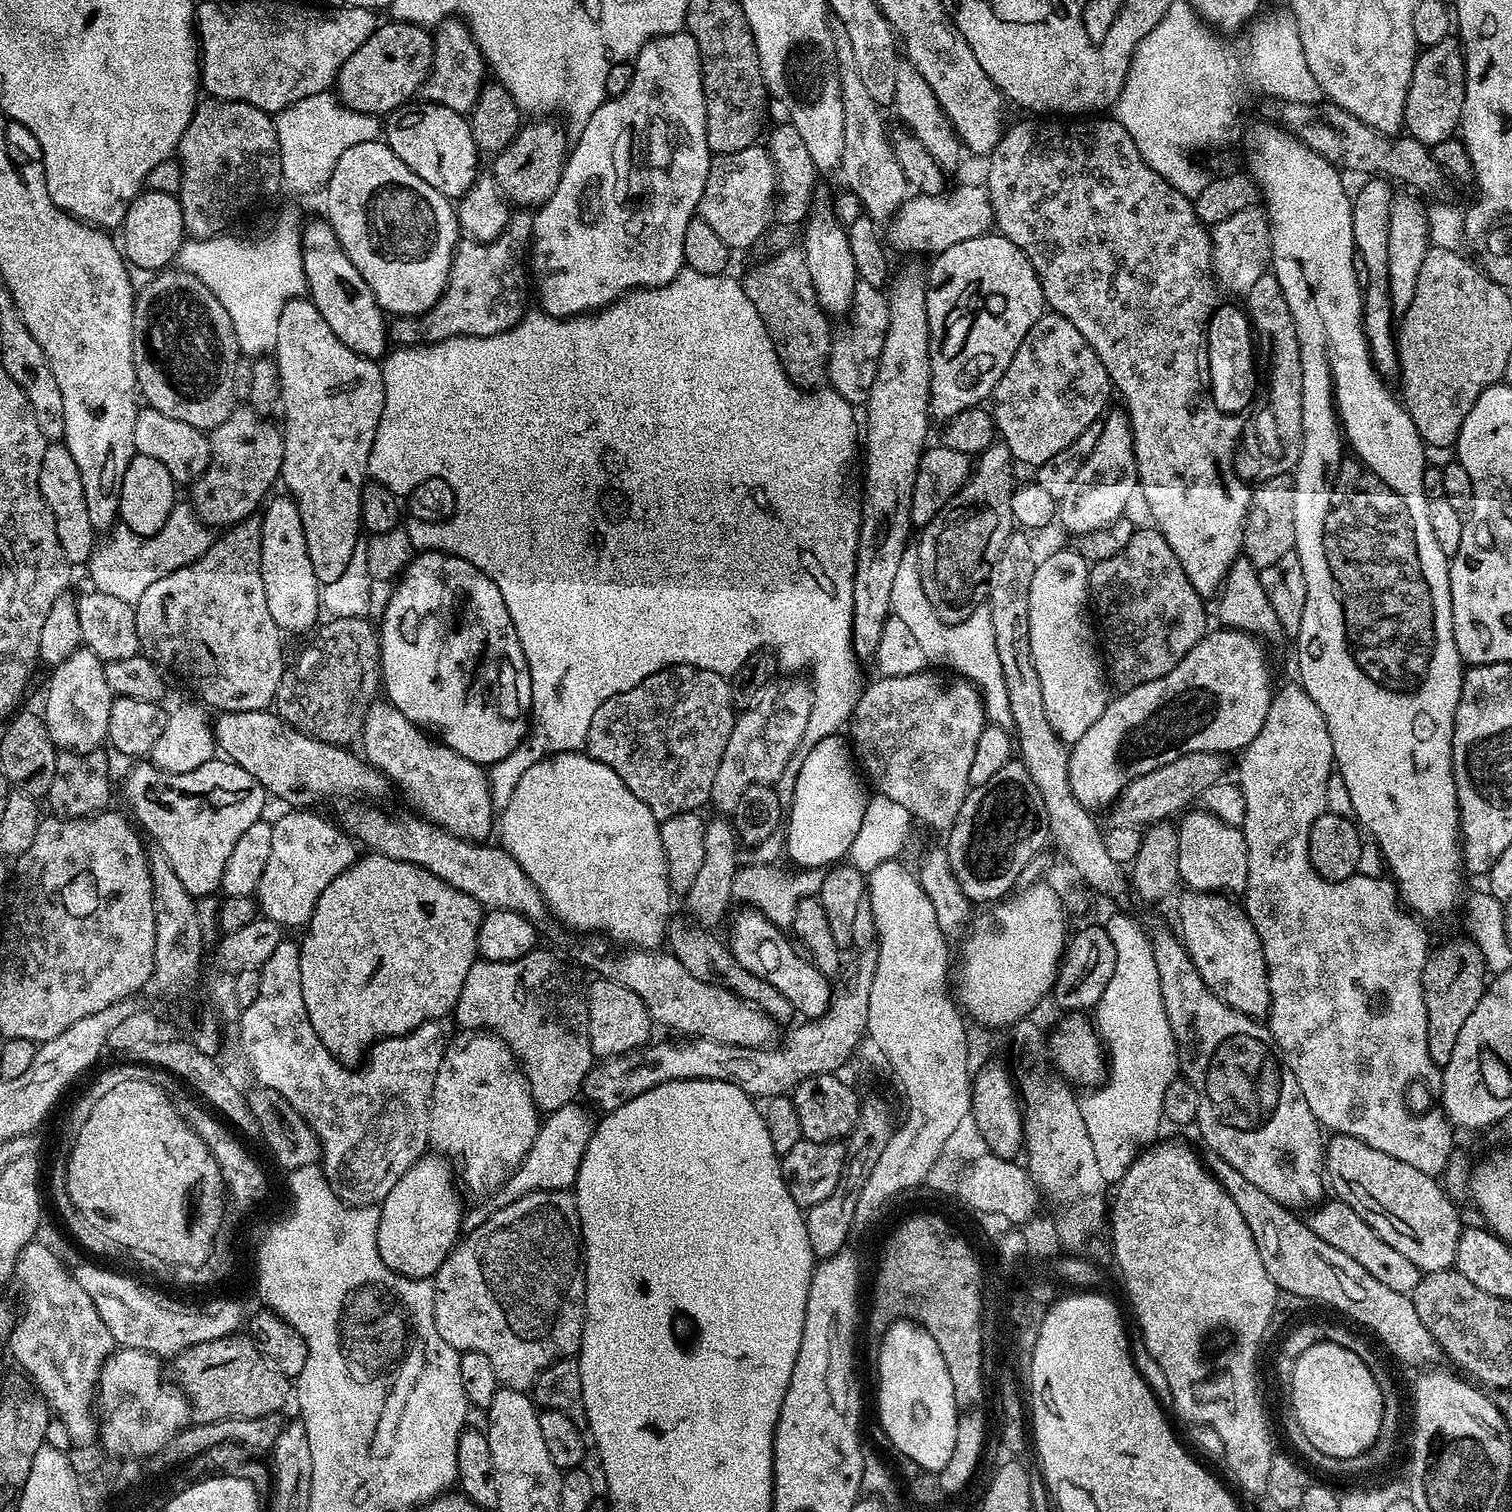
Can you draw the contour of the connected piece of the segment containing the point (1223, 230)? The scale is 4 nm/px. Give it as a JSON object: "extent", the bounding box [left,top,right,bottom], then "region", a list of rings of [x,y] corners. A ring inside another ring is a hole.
{"extent":[1211,206,1270,294],"region":[[[1260,206],[1242,210],[1238,214],[1226,218],[1226,222],[1211,225],[1212,237],[1212,274],[1219,287],[1228,292],[1246,294],[1262,274],[1270,268],[1270,234],[1268,233],[1268,217]]]}

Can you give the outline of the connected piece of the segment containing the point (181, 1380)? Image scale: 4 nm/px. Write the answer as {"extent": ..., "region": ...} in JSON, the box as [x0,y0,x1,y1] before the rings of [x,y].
{"extent":[171,1334,294,1424],"region":[[[237,1334],[227,1340],[202,1342],[179,1353],[171,1361],[175,1383],[184,1393],[190,1405],[190,1416],[193,1421],[209,1424],[215,1420],[230,1418],[262,1418],[283,1413],[283,1408],[290,1404],[294,1384],[289,1377],[281,1374],[272,1363],[260,1353],[251,1335]]]}

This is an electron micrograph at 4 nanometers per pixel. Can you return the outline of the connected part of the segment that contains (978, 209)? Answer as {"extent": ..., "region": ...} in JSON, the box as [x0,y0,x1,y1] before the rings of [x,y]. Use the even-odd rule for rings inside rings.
{"extent":[886,184,993,254],"region":[[[964,184],[950,192],[938,196],[909,195],[887,225],[889,228],[888,232],[886,228],[886,236],[890,244],[892,239],[893,246],[901,248],[904,252],[935,254],[942,250],[950,250],[950,246],[958,246],[958,242],[983,236],[993,227],[987,187],[980,185],[979,188],[976,184]]]}

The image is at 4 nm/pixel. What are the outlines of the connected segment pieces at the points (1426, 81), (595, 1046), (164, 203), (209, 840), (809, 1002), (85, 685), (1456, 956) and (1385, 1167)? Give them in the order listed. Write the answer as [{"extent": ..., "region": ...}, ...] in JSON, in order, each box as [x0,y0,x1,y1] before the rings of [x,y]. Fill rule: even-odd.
[{"extent":[1403,38,1464,145],"region":[[[1456,38],[1427,45],[1417,55],[1416,65],[1406,90],[1406,110],[1404,111],[1403,131],[1426,145],[1441,144],[1443,140],[1453,139],[1457,135],[1464,101],[1464,49]]]},{"extent":[586,978,654,1057],"region":[[[596,978],[593,981],[593,984],[586,988],[590,1046],[593,1057],[621,1056],[643,1048],[653,1039],[654,1021],[646,1010],[642,998],[638,998],[634,990],[626,990],[626,986],[613,980]]]},{"extent":[122,191,186,274],"region":[[[141,191],[140,195],[128,203],[122,225],[123,232],[122,251],[133,269],[141,268],[147,274],[156,274],[167,269],[175,261],[186,239],[179,199],[161,192]]]},{"extent":[124,758,265,898],"region":[[[213,758],[189,772],[161,772],[151,762],[133,764],[124,780],[124,796],[136,815],[135,823],[144,824],[156,839],[155,847],[166,854],[174,874],[191,896],[201,898],[215,888],[217,891],[224,878],[226,858],[238,846],[238,838],[265,815],[263,786],[227,758]]]},{"extent":[726,906,833,1018],"region":[[[744,906],[741,912],[733,911],[732,925],[728,928],[726,943],[728,949],[750,970],[750,974],[758,974],[758,978],[766,978],[770,986],[774,986],[786,998],[790,998],[793,1009],[800,1012],[804,1018],[823,1016],[829,1004],[832,1003],[833,985],[829,977],[822,975],[811,959],[794,954],[794,943],[787,940],[785,929],[776,926],[760,911]],[[829,984],[829,985],[828,985]]]},{"extent":[42,646,114,754],"region":[[[80,646],[72,652],[61,664],[51,669],[52,677],[48,680],[48,689],[44,692],[44,708],[42,715],[46,722],[46,730],[50,730],[50,738],[56,743],[57,749],[65,753],[88,754],[91,748],[96,748],[105,743],[110,722],[110,706],[114,699],[114,693],[110,686],[106,686],[106,674],[104,673],[105,661],[98,658],[89,648]]]},{"extent":[1424,938,1486,1066],"region":[[[1471,938],[1448,940],[1433,951],[1424,967],[1424,1001],[1428,1019],[1428,1045],[1430,1058],[1443,1066],[1450,1062],[1450,1053],[1458,1042],[1458,1034],[1466,1018],[1478,1006],[1486,987],[1486,965],[1482,950]]]},{"extent":[1324,1134,1462,1273],"region":[[[1339,1134],[1327,1137],[1324,1166],[1330,1177],[1331,1191],[1332,1188],[1336,1191],[1333,1192],[1335,1199],[1350,1206],[1354,1213],[1374,1230],[1382,1242],[1386,1242],[1403,1257],[1410,1259],[1421,1273],[1446,1270],[1455,1265],[1458,1238],[1462,1231],[1460,1212],[1456,1209],[1459,1207],[1438,1183],[1437,1177],[1422,1174],[1422,1170],[1414,1170],[1414,1166],[1406,1166],[1406,1162],[1398,1162],[1398,1158],[1382,1154],[1382,1150],[1374,1150],[1374,1146],[1366,1146],[1366,1142],[1358,1138]]]}]

